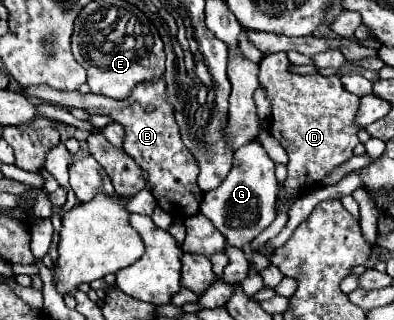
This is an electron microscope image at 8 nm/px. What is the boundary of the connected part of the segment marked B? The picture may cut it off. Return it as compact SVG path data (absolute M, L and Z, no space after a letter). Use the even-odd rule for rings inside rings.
M157 78L155 82L143 82L143 86L135 86L135 90L131 90L129 98L125 100L113 100L95 94L83 96L81 92L59 92L45 84L29 86L25 88L25 94L37 96L43 102L53 102L59 106L83 108L89 114L109 116L113 122L119 122L125 128L123 150L147 172L147 182L157 204L173 218L187 218L199 212L199 204L203 198L203 192L197 186L199 164L195 162L195 156L187 150L187 146L183 146L181 142L179 124L175 122L175 114L171 110L171 104L167 102L167 84L163 82L163 78Z

